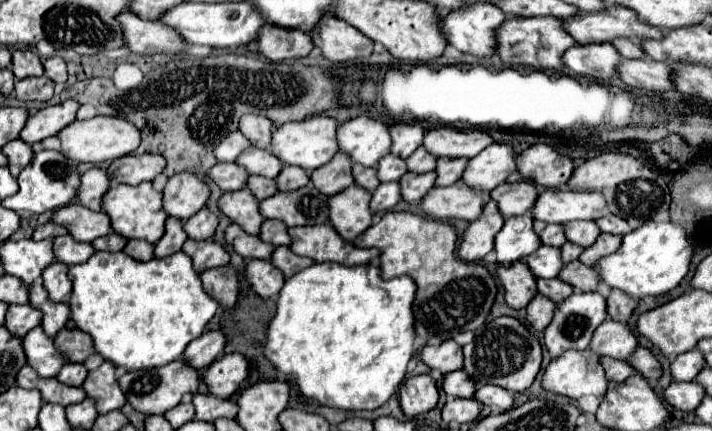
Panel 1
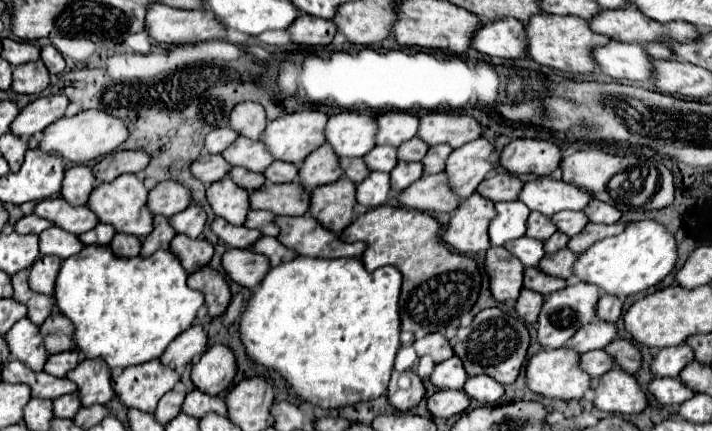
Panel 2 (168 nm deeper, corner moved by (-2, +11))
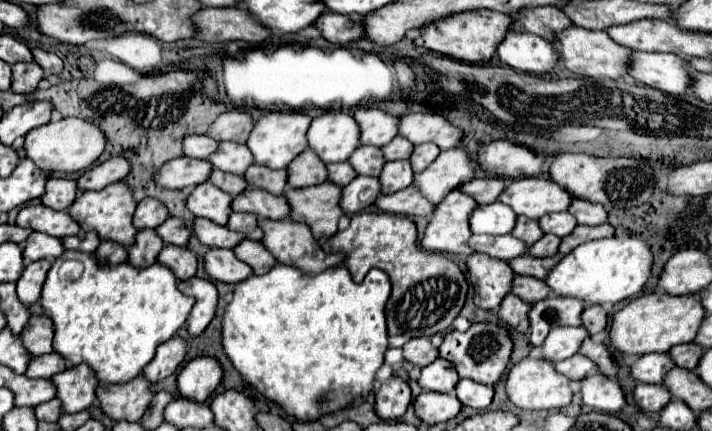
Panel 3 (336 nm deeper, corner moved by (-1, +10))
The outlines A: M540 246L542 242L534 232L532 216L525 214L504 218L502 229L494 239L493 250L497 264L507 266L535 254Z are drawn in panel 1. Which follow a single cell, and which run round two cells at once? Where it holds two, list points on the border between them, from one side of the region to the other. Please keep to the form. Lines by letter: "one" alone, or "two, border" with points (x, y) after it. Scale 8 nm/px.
A: one

